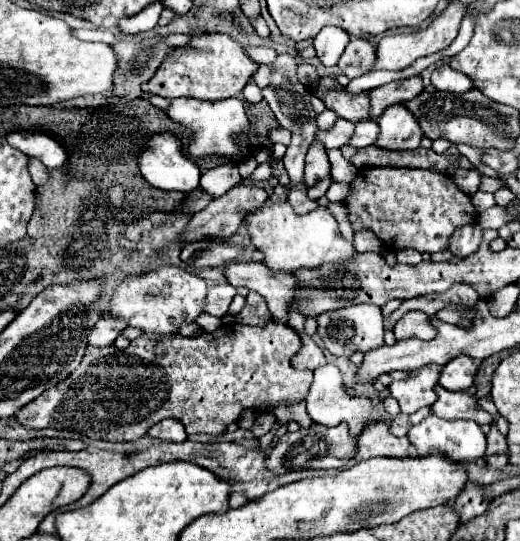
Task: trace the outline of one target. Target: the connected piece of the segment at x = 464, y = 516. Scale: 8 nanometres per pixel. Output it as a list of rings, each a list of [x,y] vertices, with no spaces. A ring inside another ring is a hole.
[[[466,483],[458,499],[454,501],[454,509],[460,515],[460,523],[466,523],[474,517],[478,517],[482,511],[486,511],[488,501],[478,493],[480,487],[476,483]]]

